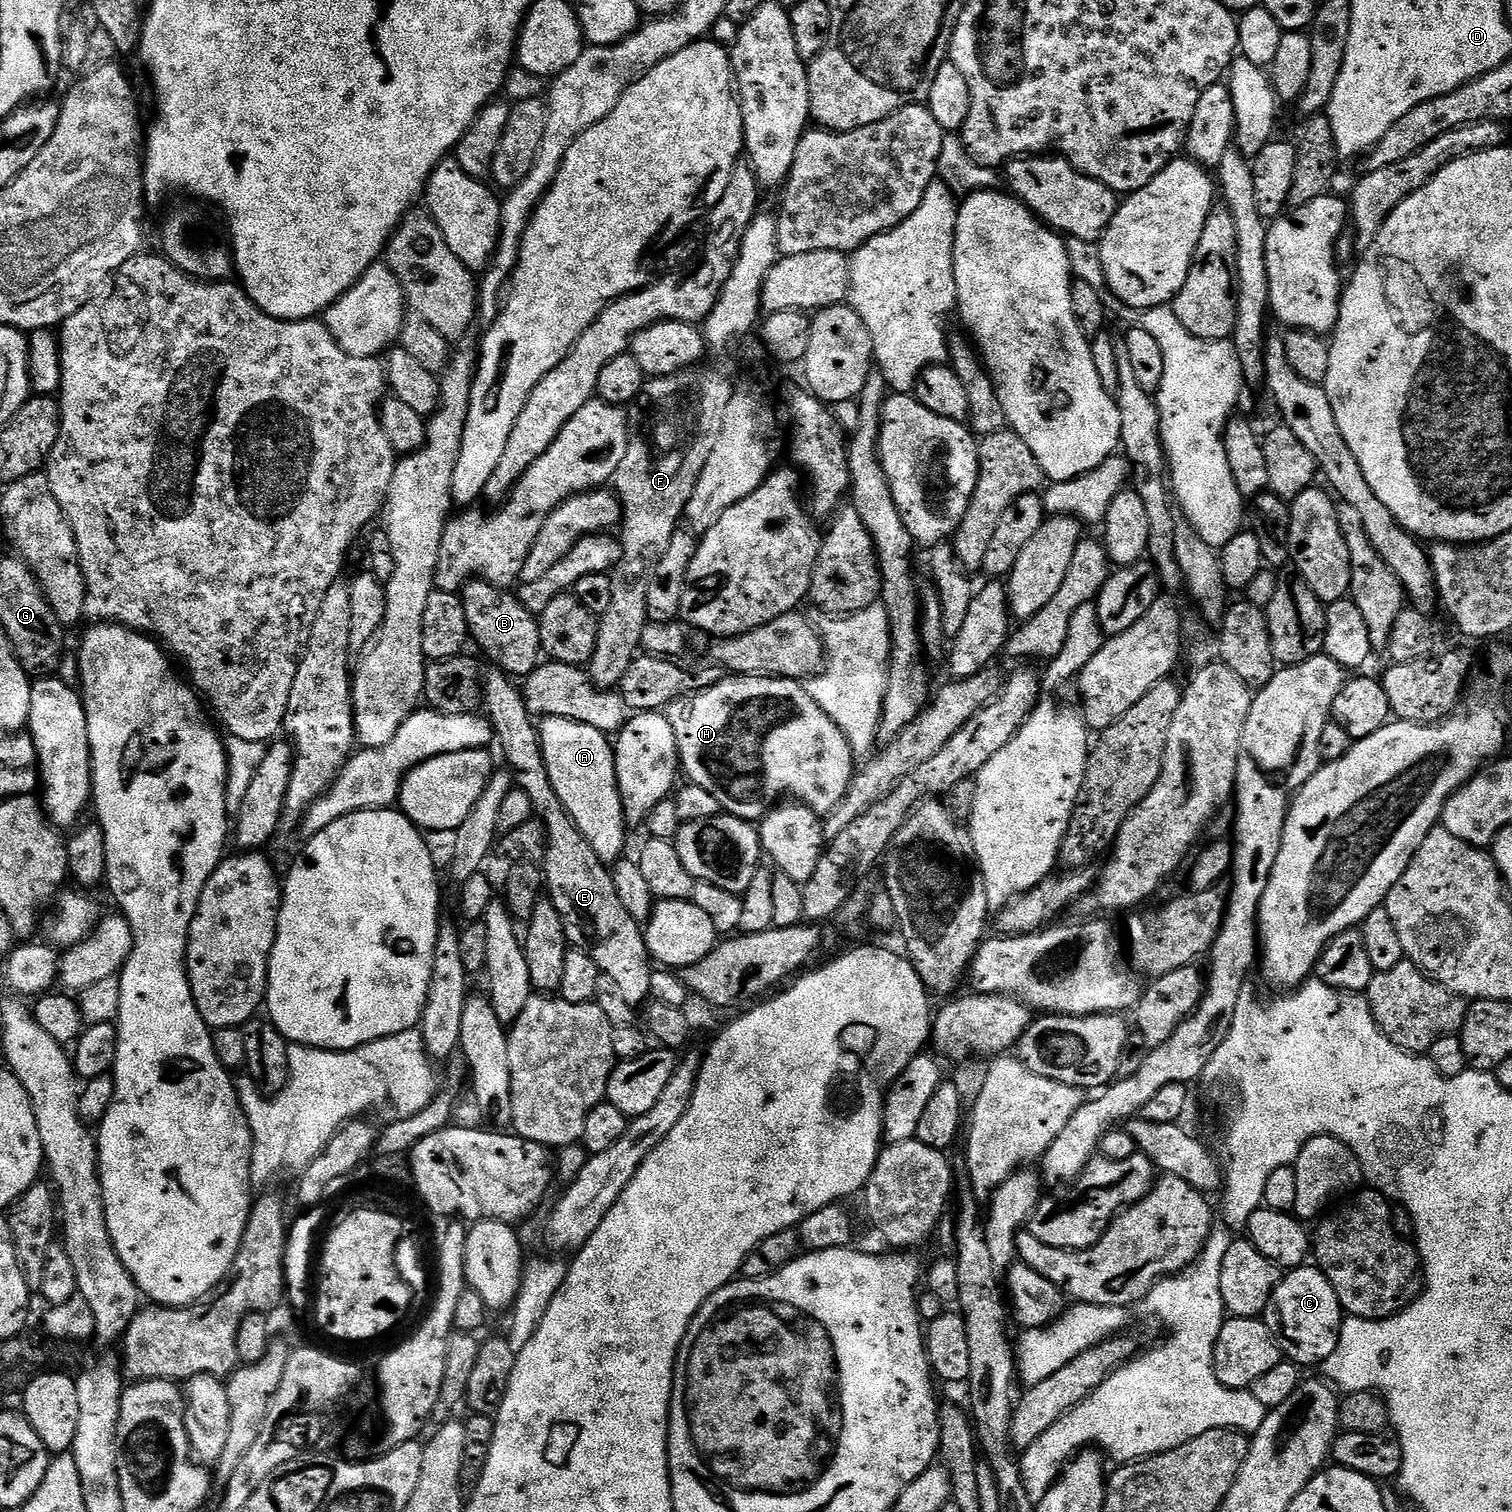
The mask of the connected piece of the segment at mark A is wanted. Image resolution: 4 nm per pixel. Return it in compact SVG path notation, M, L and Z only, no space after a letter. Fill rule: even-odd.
M545 716L539 721L540 745L546 758L546 770L562 806L578 826L578 830L594 846L594 854L609 866L625 855L630 825L624 818L622 798L616 777L614 744L605 733L582 722Z

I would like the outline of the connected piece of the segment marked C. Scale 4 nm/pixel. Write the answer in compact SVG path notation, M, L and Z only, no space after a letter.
M1315 1266L1285 1271L1262 1319L1270 1334L1274 1334L1281 1353L1297 1366L1323 1365L1324 1360L1334 1354L1334 1346L1338 1346L1342 1323L1338 1294L1334 1294L1334 1286L1330 1286L1326 1274Z

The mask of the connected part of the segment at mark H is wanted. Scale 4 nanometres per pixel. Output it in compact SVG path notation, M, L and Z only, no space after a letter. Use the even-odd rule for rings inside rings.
M728 674L725 675L722 682L718 682L714 686L702 688L690 696L683 696L670 702L666 709L666 715L677 739L679 767L682 769L683 775L688 775L685 777L691 783L710 790L710 794L714 794L714 798L718 798L721 809L727 815L756 822L766 815L769 808L784 797L805 804L807 808L811 808L817 814L827 814L835 810L838 802L842 802L842 798L848 793L848 787L852 784L854 775L854 767L852 768L854 753L852 749L849 748L847 740L844 739L840 727L820 709L818 702L814 702L814 698L810 698L807 687L799 680L788 680L785 676L737 676Z

